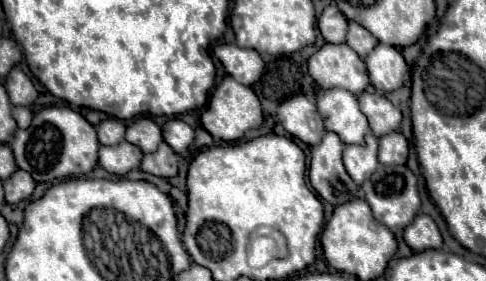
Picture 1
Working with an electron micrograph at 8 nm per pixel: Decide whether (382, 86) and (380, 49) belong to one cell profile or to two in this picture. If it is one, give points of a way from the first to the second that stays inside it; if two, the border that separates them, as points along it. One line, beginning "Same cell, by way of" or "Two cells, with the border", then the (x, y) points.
Same cell, by way of (376, 71)

